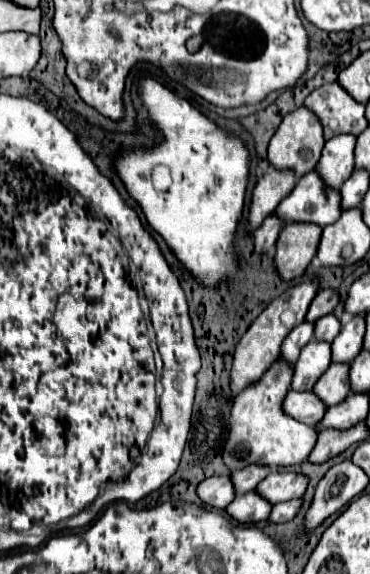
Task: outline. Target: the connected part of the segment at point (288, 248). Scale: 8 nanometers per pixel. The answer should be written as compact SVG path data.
M287 223L277 239L275 269L283 281L301 277L317 253L321 229L313 223Z

